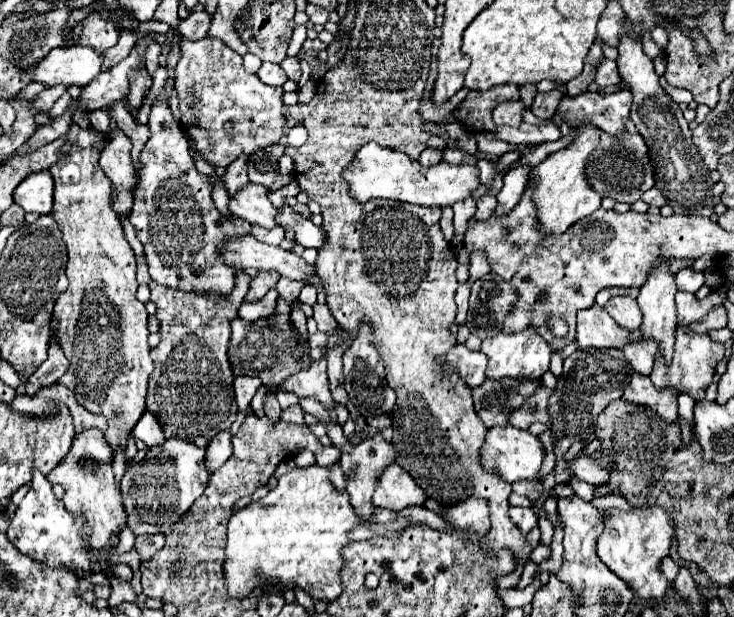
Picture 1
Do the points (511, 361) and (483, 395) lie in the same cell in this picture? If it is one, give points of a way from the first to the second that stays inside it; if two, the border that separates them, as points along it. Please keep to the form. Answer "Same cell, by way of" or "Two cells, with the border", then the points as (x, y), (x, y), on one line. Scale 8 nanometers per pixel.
Two cells, with the border (487, 379), (495, 379), (495, 381), (505, 380), (506, 378), (531, 381), (537, 381), (537, 379), (540, 379)

